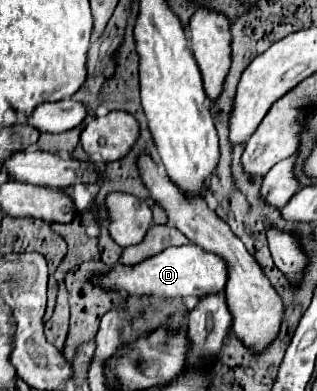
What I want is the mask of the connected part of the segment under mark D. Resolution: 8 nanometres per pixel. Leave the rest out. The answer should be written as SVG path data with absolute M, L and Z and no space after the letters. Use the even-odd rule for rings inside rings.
M198 245L168 247L158 255L152 255L136 265L116 263L106 273L90 277L92 285L98 285L102 291L126 291L132 297L156 297L156 299L174 299L174 297L202 297L208 293L218 293L224 289L228 279L226 263L214 255L206 253Z

